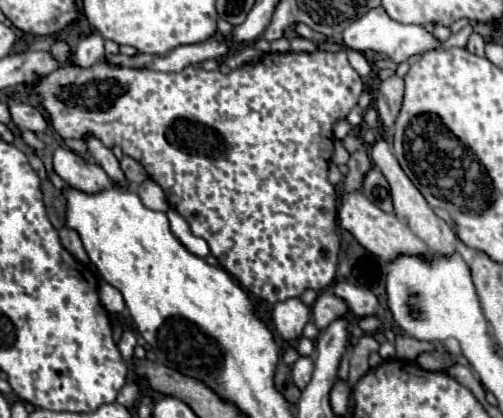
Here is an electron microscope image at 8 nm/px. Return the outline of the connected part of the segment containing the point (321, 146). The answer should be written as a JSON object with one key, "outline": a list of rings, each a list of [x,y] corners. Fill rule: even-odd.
{"outline":[[[56,39],[50,45],[50,55],[58,61],[56,71],[36,77],[30,83],[30,89],[40,97],[40,107],[46,111],[46,117],[52,125],[52,129],[62,139],[82,139],[86,141],[88,135],[100,139],[104,147],[112,149],[114,145],[122,147],[124,155],[136,159],[144,165],[146,173],[152,181],[156,181],[170,203],[172,209],[176,209],[190,225],[192,233],[196,237],[202,237],[208,241],[212,255],[218,259],[218,263],[238,279],[242,287],[246,287],[256,297],[268,301],[268,303],[280,303],[292,297],[300,297],[306,289],[324,291],[330,287],[336,275],[336,263],[338,263],[338,251],[340,251],[340,239],[336,233],[336,199],[334,199],[334,185],[328,183],[328,165],[332,157],[332,131],[334,123],[338,119],[344,119],[350,109],[358,103],[358,97],[364,89],[364,83],[360,75],[352,69],[348,63],[346,51],[328,53],[328,51],[314,51],[314,53],[268,53],[264,59],[260,59],[254,65],[246,65],[242,69],[230,71],[228,75],[220,71],[204,71],[202,67],[186,67],[180,73],[160,73],[152,69],[136,69],[136,67],[120,67],[108,63],[108,59],[96,61],[92,67],[76,67],[70,63],[70,45],[64,39]]]}

